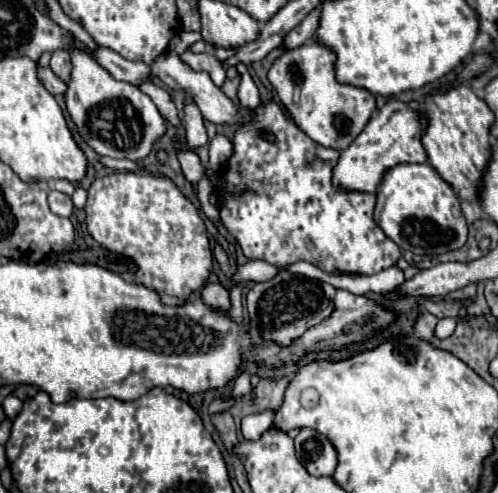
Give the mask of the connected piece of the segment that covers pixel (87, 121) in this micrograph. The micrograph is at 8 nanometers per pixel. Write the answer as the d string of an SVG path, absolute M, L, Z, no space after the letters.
M69 48L67 50L71 56L71 80L69 80L69 90L65 94L67 110L73 118L73 122L79 128L79 134L83 140L99 154L99 156L109 156L109 158L129 158L129 160L141 160L151 154L155 144L163 138L165 134L165 118L159 114L157 106L153 100L141 92L137 86L119 82L115 80L91 54L87 54L83 48Z

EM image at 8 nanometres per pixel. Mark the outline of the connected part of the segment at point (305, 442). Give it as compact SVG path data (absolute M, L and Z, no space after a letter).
M301 428L295 436L295 450L299 462L313 476L331 476L337 468L337 450L313 428Z

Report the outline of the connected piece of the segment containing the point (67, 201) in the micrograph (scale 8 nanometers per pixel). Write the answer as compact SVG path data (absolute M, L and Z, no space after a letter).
M51 190L49 192L49 208L57 216L71 216L71 212L73 212L71 198L67 194L59 192L59 190Z

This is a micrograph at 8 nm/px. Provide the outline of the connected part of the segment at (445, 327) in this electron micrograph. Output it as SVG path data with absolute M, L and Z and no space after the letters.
M461 308L458 317L444 318L439 320L435 327L435 335L440 339L449 337L454 332L457 323L460 321L460 318L464 315L466 315L466 309Z

